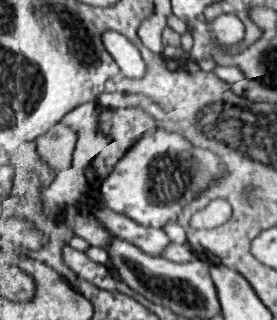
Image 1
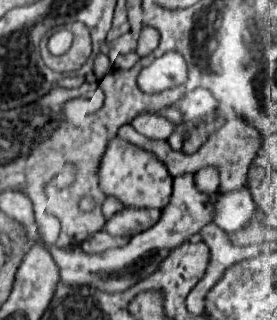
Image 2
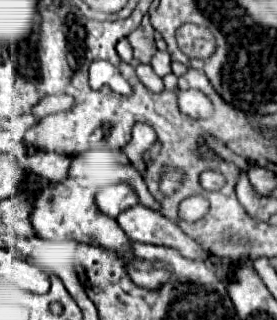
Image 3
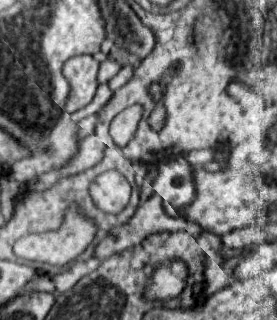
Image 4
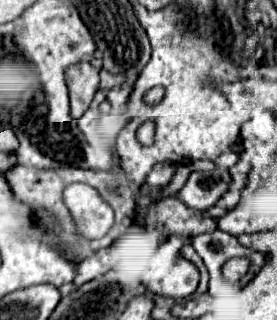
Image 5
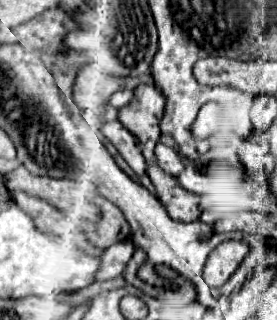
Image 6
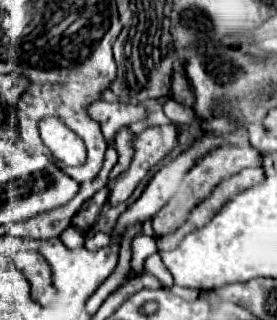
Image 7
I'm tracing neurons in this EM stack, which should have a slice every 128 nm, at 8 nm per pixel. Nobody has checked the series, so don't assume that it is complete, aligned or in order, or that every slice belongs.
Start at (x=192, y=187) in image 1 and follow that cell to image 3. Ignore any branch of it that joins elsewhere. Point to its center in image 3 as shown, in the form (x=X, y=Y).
(x=111, y=199)

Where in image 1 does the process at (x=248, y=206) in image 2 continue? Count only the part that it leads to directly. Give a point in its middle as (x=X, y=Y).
(x=70, y=183)

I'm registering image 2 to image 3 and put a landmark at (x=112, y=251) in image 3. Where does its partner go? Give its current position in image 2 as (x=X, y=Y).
(x=168, y=245)

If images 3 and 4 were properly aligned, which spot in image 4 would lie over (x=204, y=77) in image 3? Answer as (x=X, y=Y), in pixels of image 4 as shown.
(x=66, y=71)

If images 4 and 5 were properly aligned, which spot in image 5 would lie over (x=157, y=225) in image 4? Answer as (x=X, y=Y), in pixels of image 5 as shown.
(x=162, y=218)

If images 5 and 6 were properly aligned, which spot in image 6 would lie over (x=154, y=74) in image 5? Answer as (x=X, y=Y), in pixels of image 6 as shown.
(x=161, y=61)

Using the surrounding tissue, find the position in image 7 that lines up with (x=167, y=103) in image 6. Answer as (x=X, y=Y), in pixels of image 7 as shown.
(x=105, y=115)

